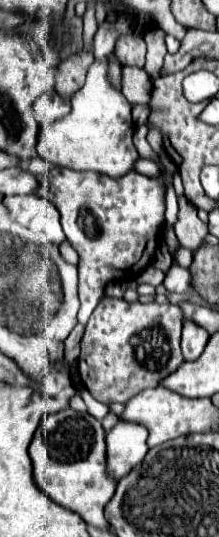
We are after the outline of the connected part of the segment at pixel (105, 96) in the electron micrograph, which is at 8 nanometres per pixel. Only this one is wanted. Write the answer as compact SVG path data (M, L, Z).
M118 16L118 24L102 24L94 36L94 56L96 62L90 66L86 74L84 86L72 96L72 110L50 124L40 128L38 136L38 154L50 166L64 166L72 170L92 170L98 174L106 174L110 178L122 178L134 170L134 162L138 160L138 152L134 148L134 122L130 116L130 102L122 96L118 88L112 86L106 74L106 58L110 58L114 50L114 42L118 34L134 32L134 20L130 16Z

